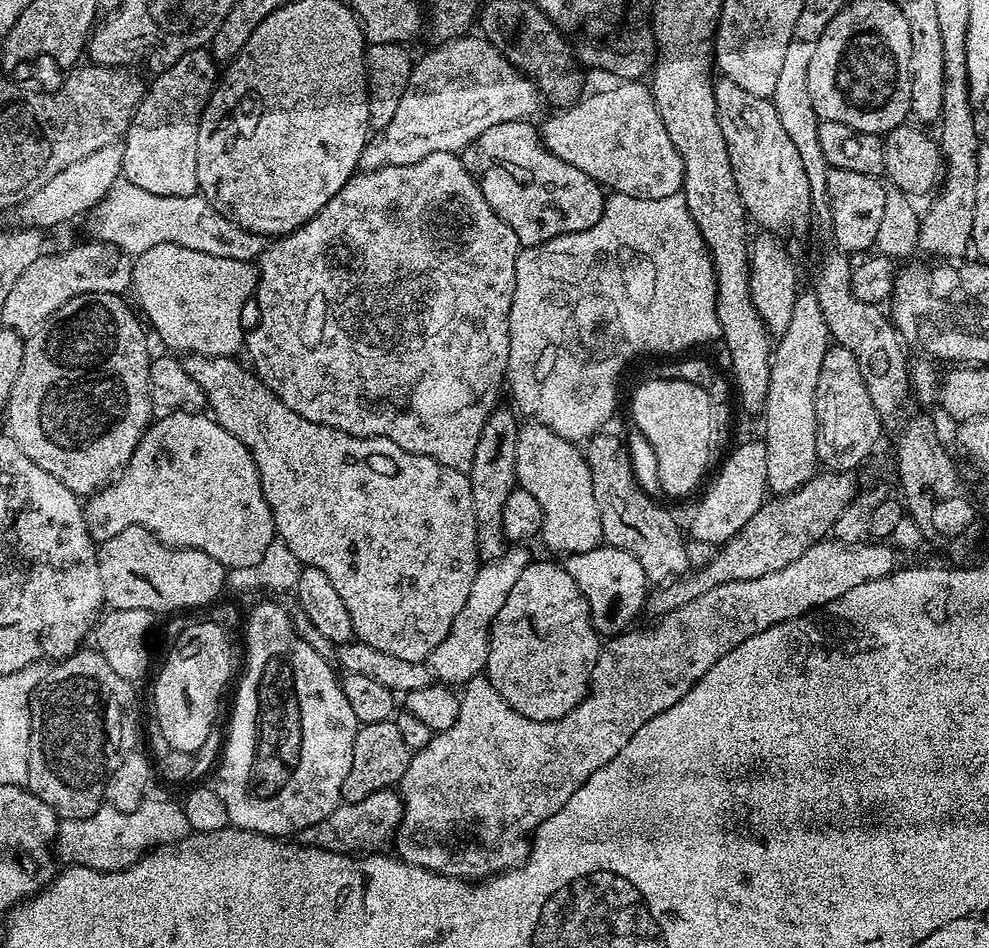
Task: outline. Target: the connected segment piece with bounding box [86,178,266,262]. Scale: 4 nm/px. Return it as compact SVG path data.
M126 179L117 180L107 194L87 213L88 232L93 241L113 244L135 258L153 246L173 244L214 254L214 258L234 258L238 262L259 261L266 247L265 237L239 228L230 218L218 214L210 201L195 196L163 196L149 194Z

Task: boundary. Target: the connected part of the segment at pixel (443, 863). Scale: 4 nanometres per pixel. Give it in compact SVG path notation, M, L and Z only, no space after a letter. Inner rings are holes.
M825 538L814 546L810 546L810 550L806 550L806 554L802 554L802 558L794 558L794 562L790 562L790 566L782 566L782 570L762 574L762 578L735 580L726 582L722 586L714 586L714 590L706 590L706 594L694 598L694 602L686 602L686 606L678 606L659 617L653 628L637 627L635 630L625 630L620 635L611 637L601 647L598 662L594 666L594 674L591 682L588 683L588 692L584 695L583 702L574 710L570 710L570 714L557 720L535 720L518 714L518 710L511 708L502 698L502 694L498 694L498 690L494 690L487 675L481 674L474 677L473 680L463 685L462 691L459 693L458 722L454 722L454 726L450 726L450 730L435 733L425 748L413 752L410 762L406 766L406 774L400 779L398 791L400 800L404 804L404 813L400 828L394 837L395 855L407 864L422 866L443 876L459 876L461 878L487 878L523 864L530 851L530 837L535 833L536 828L554 814L558 814L558 810L562 810L562 806L566 806L566 802L570 802L570 794L574 794L574 790L578 790L578 786L582 786L586 782L586 778L590 778L590 774L594 774L594 770L606 766L606 762L610 762L610 758L614 758L614 754L618 754L618 750L622 750L622 746L626 746L626 742L630 742L630 738L634 738L634 734L638 734L638 730L642 730L642 726L646 726L646 722L650 722L650 718L670 710L670 706L674 706L674 702L682 699L703 678L706 670L710 670L714 666L714 662L718 662L718 658L722 658L730 650L734 650L734 646L746 642L746 638L750 638L770 626L793 620L811 613L821 606L826 606L831 600L836 600L842 594L846 594L846 590L854 590L854 586L862 586L862 582L891 576L898 568L896 559L898 559L896 549L884 542L865 542L849 546L841 544L835 538Z

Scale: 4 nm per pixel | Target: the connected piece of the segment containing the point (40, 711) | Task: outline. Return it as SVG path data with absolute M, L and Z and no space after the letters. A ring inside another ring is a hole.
M81 647L72 656L53 663L49 672L40 677L36 691L32 693L32 729L28 747L27 789L46 806L53 808L60 820L90 818L105 803L106 782L114 770L131 752L137 751L136 735L141 735L140 708L136 705L133 681L114 674L114 670L102 658L99 650Z

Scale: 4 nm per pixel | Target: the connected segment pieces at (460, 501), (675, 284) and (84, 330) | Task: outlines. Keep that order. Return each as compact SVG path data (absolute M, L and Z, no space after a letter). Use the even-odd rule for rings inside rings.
M193 356L183 357L182 363L186 374L198 382L204 392L204 398L211 415L230 434L234 434L244 443L246 450L254 458L256 469L260 475L262 494L272 511L276 536L294 552L304 566L322 570L326 578L338 590L342 603L350 614L350 622L354 622L355 639L366 646L374 646L374 650L382 650L386 654L394 654L394 658L402 658L406 662L425 663L427 658L440 643L450 634L450 626L454 626L454 618L466 606L466 598L470 595L470 586L474 586L476 569L482 561L476 549L476 519L474 518L474 498L470 498L470 482L467 472L459 472L450 466L442 466L442 462L434 462L429 456L419 456L413 452L402 450L394 442L381 436L351 436L342 430L334 430L330 426L322 426L318 422L310 422L302 418L302 414L294 414L286 402L282 402L269 390L255 371L243 368L239 359L230 356Z
M612 192L605 199L604 209L602 210L602 218L590 230L582 230L581 232L571 232L570 234L562 234L558 238L554 238L543 246L524 246L521 247L518 258L516 259L516 281L514 282L514 302L510 306L510 354L508 355L508 375L506 377L507 391L512 391L511 403L515 405L521 413L525 412L526 417L531 418L537 424L544 424L553 431L554 434L560 435L562 439L573 442L584 442L596 435L605 427L604 424L616 412L616 383L620 380L620 371L631 362L635 356L644 356L647 352L676 352L672 354L684 354L687 348L692 348L695 344L704 344L707 340L712 340L721 335L722 329L719 322L719 314L717 312L717 285L716 285L716 267L712 265L712 256L708 252L708 247L704 244L702 234L698 230L698 226L694 222L694 218L690 214L690 210L686 206L686 198L682 194L671 196L670 198L634 198L630 194L622 194L621 192Z
M115 292L82 294L78 298L70 298L70 302L66 302L66 306L59 308L42 327L34 330L31 336L25 339L22 370L18 370L18 378L14 378L14 386L10 390L6 409L6 415L8 415L7 435L12 437L18 450L22 450L22 454L26 454L26 458L30 458L30 462L34 462L34 466L42 466L42 470L46 470L46 474L54 474L54 478L58 478L58 482L62 482L62 486L66 486L78 498L87 498L92 493L100 491L119 473L120 469L127 464L128 458L134 454L142 434L148 429L154 416L154 405L148 397L150 355L148 356L148 340L144 337L145 325L142 323L141 317L134 311L133 305L131 303L128 305L124 299L123 295Z

